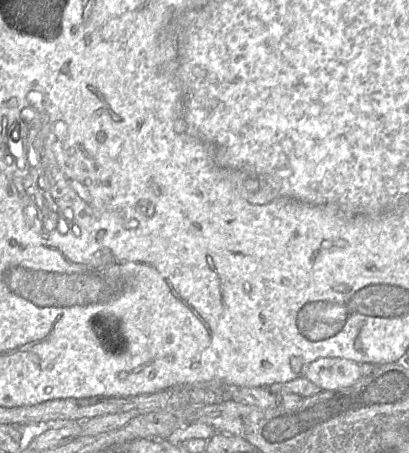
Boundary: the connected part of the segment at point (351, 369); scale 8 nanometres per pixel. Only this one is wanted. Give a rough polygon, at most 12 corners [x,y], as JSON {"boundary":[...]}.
{"boundary":[[318,358],[303,377],[321,390],[353,385],[359,364]]}

